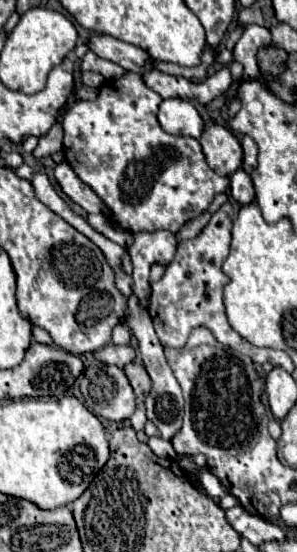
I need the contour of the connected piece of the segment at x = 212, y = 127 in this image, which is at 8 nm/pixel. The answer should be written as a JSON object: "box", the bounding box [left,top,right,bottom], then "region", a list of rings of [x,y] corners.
{"box":[199,123,243,175],"region":[[[207,123],[199,139],[207,165],[217,175],[233,175],[243,163],[243,149],[237,137],[219,123]]]}

